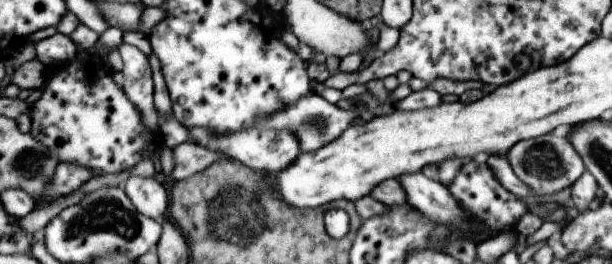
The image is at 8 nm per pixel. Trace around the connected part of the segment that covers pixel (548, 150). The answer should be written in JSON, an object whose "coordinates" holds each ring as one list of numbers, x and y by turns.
{"coordinates":[[552,134,541,135,532,140,522,140,514,144,504,158,514,175,532,190,533,195,546,196,571,187,585,172,583,161,567,138,558,138]]}

